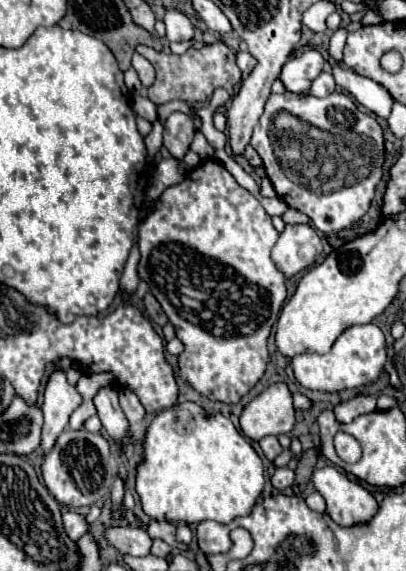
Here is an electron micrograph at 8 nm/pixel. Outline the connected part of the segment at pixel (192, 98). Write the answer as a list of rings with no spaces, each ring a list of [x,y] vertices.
[[[215,41],[213,45],[191,47],[183,55],[157,53],[157,51],[153,51],[149,47],[143,47],[143,45],[139,45],[137,53],[141,53],[157,71],[155,83],[147,89],[149,99],[155,105],[167,103],[171,99],[189,99],[189,103],[193,103],[193,105],[203,103],[205,99],[209,99],[213,95],[215,89],[223,87],[223,89],[231,91],[241,81],[241,71],[235,65],[235,53],[223,41]]]

